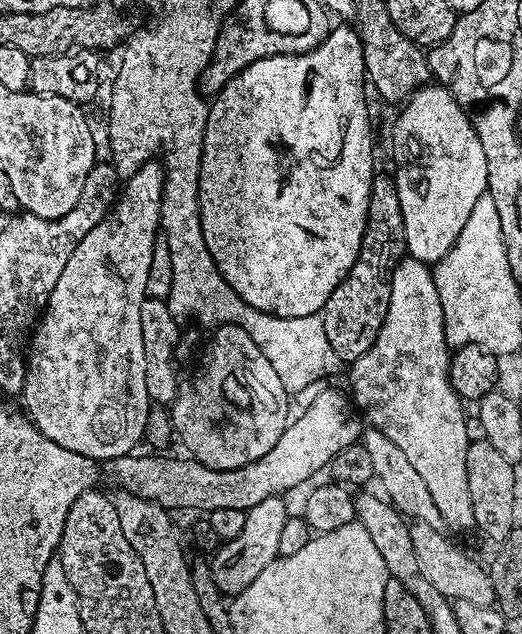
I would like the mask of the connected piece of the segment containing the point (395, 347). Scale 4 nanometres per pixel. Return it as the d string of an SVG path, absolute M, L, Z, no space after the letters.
M406 255L401 258L401 261L397 264L393 272L393 278L391 279L391 303L387 307L387 319L383 319L383 327L379 331L379 335L371 348L359 360L352 362L350 369L353 370L349 373L350 387L348 386L348 388L351 390L351 400L363 414L364 420L372 428L383 431L383 435L387 435L387 439L391 439L391 443L395 443L395 447L399 447L399 451L403 451L403 455L407 455L407 460L411 463L411 467L415 467L415 471L419 471L419 479L423 479L423 483L427 483L427 491L431 491L431 499L439 511L441 521L444 524L449 524L450 527L448 526L448 528L450 530L472 530L474 528L474 521L471 490L468 487L467 479L467 451L471 442L471 435L469 435L469 425L465 422L466 406L453 389L453 384L449 378L450 356L451 348L445 341L443 305L440 302L439 291L436 289L436 279L433 278L433 270L430 266L424 265L421 261L416 261L415 258Z

